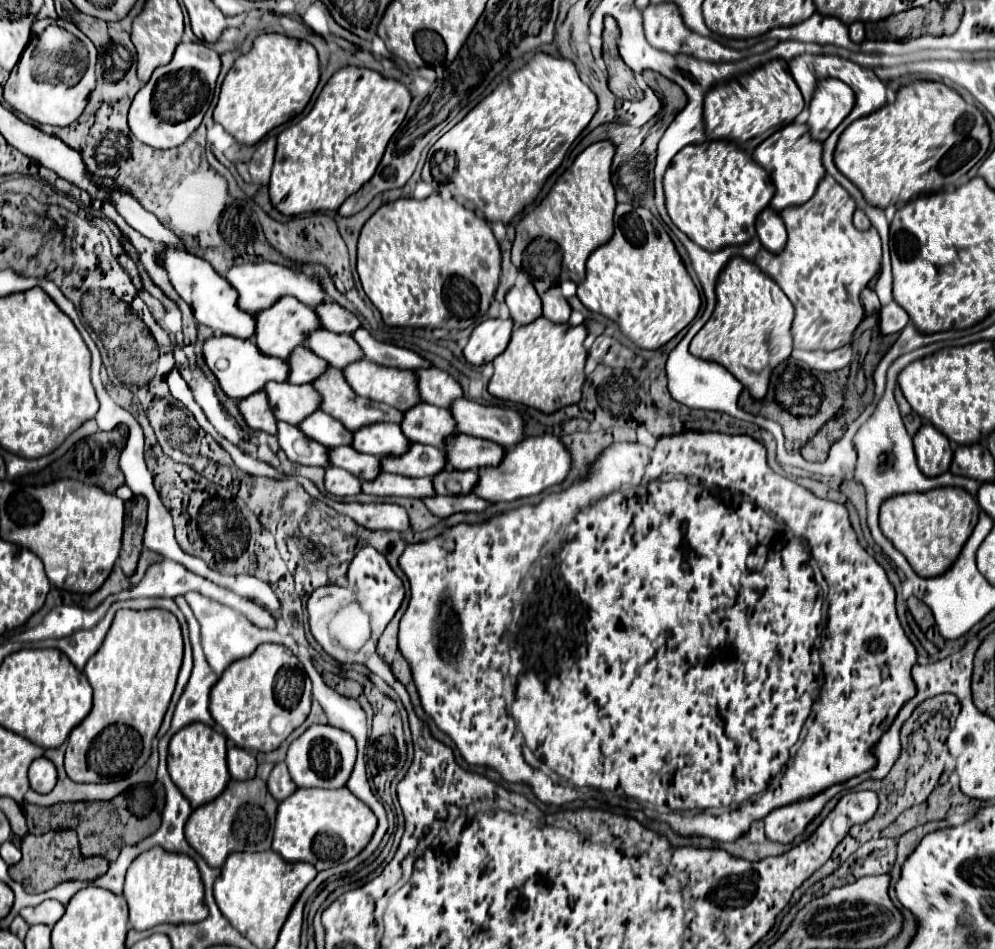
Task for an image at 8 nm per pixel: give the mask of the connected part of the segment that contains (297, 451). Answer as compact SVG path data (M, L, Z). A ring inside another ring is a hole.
M279 422L277 424L277 440L281 448L285 450L287 458L297 464L307 464L307 466L321 466L329 468L329 448L323 444L317 444L315 440L309 440L297 426Z

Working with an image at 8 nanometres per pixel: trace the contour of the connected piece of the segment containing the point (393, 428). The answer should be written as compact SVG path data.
M371 424L353 432L353 448L377 458L403 456L409 452L409 438L397 424Z

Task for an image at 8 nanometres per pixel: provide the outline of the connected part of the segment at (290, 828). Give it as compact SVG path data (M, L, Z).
M299 788L289 798L279 802L277 822L273 830L273 850L289 862L309 862L317 870L347 862L357 856L371 840L377 828L377 818L371 808L361 804L347 788Z

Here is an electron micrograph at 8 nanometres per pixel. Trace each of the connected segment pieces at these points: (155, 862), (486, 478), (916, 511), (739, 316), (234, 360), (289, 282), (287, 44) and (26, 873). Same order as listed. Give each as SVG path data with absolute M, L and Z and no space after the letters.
M161 846L141 852L133 860L125 878L125 900L129 904L129 922L135 930L147 930L165 922L201 922L207 918L197 864L185 854L165 852Z
M529 436L521 444L505 452L501 466L481 468L481 480L473 492L491 502L515 502L521 498L537 496L551 486L563 484L571 472L571 464L571 452L557 436Z
M937 488L929 492L897 494L881 504L879 526L893 546L909 560L913 570L923 578L943 574L959 556L979 518L977 500L961 488Z
M735 256L717 280L717 308L697 332L689 350L693 356L725 366L753 398L763 398L775 366L789 358L793 349L791 322L795 308L785 292L765 276L755 262Z
M233 336L211 338L205 342L203 354L207 366L217 376L221 390L233 400L245 400L245 396L251 396L253 392L265 392L267 382L287 382L289 378L289 364L273 356L265 356L251 340L239 340Z
M273 262L241 264L241 266L231 268L225 278L239 292L239 306L251 314L261 312L261 308L269 308L269 304L277 304L277 300L281 300L285 296L293 296L299 302L309 304L311 308L327 302L325 288L321 286L321 280L317 276L307 276L303 272L297 272L297 270L281 266L281 264L273 264Z
M261 34L247 54L241 54L235 66L225 76L221 96L215 106L213 118L219 122L239 144L253 146L269 130L285 124L301 114L311 94L319 84L319 58L317 50L297 38L285 34Z
M51 830L41 836L27 834L25 838L21 838L21 852L23 852L21 862L11 866L9 874L17 882L21 882L21 878L23 878L25 890L33 892L33 894L51 890L53 886L57 886L65 880L85 880L85 870L91 872L93 878L101 874L101 858L85 860L85 856L79 850L77 834L73 830Z

